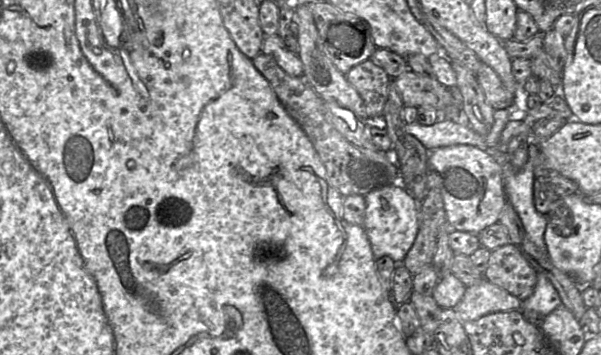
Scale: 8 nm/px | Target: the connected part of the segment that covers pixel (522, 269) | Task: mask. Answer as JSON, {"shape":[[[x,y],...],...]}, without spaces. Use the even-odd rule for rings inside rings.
{"shape":[[[509,243],[491,251],[484,278],[523,301],[533,294],[538,273],[528,263],[520,249]]]}

